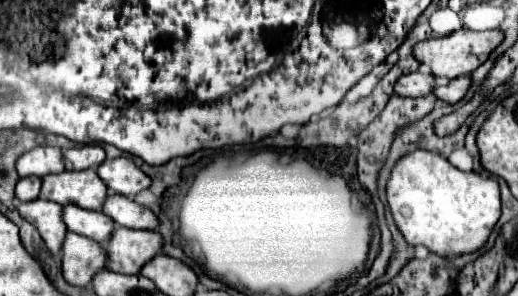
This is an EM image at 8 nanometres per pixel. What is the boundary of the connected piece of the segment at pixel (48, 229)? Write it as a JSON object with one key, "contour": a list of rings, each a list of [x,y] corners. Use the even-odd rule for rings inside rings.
{"contour":[[[28,201],[28,203],[18,203],[20,215],[30,221],[42,235],[48,251],[56,255],[62,247],[62,241],[66,237],[66,223],[62,219],[62,205],[50,203],[50,201]]]}

